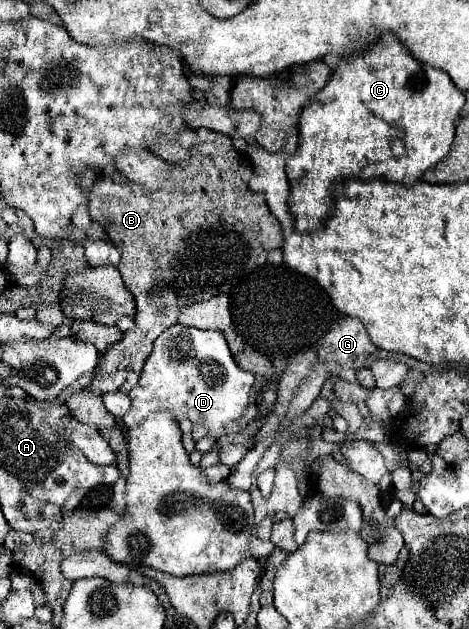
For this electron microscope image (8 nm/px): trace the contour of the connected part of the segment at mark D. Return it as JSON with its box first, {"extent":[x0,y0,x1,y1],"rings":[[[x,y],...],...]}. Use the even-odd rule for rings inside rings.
{"extent":[124,325,254,437],"rings":[[[184,325],[168,327],[156,341],[150,357],[144,363],[138,385],[130,391],[132,407],[124,415],[124,425],[130,429],[146,419],[148,413],[168,409],[174,417],[186,415],[196,429],[196,437],[206,435],[224,437],[238,433],[238,421],[248,407],[250,387],[254,375],[242,371],[228,349],[228,343],[220,331],[202,331]]]}

